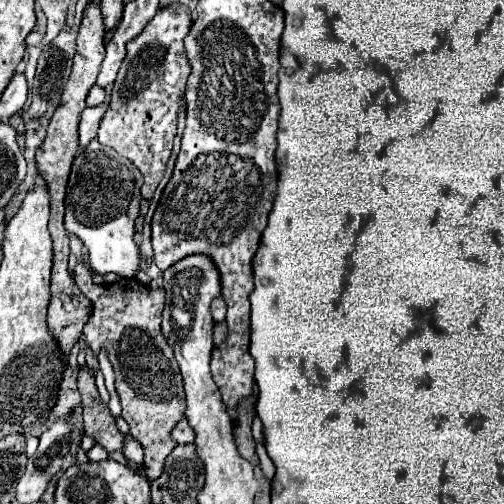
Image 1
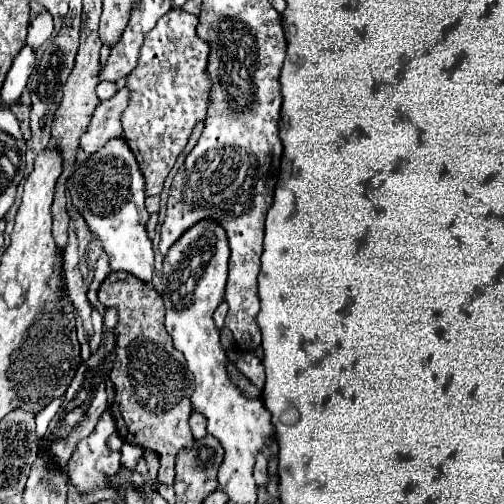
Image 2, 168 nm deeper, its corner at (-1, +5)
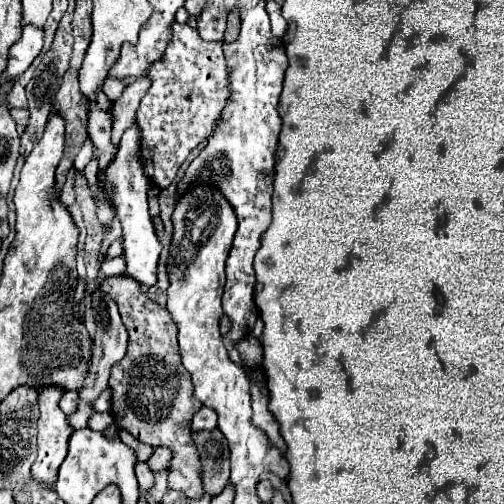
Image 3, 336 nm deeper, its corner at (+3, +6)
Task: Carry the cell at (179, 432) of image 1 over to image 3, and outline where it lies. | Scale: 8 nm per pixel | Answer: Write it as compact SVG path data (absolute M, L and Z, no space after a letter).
M203 406L191 420L191 430L193 432L197 432L197 430L213 430L215 426L217 426L217 414L207 406Z

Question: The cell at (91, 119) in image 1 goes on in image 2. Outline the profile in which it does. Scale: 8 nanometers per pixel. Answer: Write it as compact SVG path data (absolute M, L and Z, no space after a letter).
M121 89L113 99L101 101L97 113L91 119L89 131L81 137L81 149L87 155L97 153L107 141L121 137L121 115L129 103L129 89Z

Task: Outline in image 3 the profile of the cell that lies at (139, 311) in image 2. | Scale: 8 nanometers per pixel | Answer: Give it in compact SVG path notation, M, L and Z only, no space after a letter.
M111 276L101 284L99 290L109 294L117 302L121 320L123 320L127 332L129 332L127 354L121 362L113 364L111 378L109 378L109 386L113 390L113 398L111 398L113 422L115 422L117 428L123 428L123 430L131 432L143 444L149 444L153 448L157 448L157 446L171 448L173 458L169 462L169 476L167 476L169 488L181 490L189 498L201 498L201 494L203 494L201 478L199 478L201 476L201 462L199 462L197 448L191 440L191 426L189 426L195 410L201 408L201 402L195 400L195 396L193 396L191 374L187 370L183 372L183 368L181 368L181 356L179 356L179 348L177 348L177 328L175 328L169 312L165 308L161 308L157 302L149 300L139 290L139 284L129 276Z

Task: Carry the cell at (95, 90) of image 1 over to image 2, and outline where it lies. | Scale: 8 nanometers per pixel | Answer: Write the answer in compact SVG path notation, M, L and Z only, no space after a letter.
M101 81L101 83L97 85L97 95L99 95L101 101L103 101L103 99L111 99L115 93L117 93L117 85L115 85L115 83Z

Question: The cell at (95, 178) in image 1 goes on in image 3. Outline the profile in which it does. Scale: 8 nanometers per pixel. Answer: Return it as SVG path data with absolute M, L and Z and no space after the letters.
M135 124L121 138L113 164L109 164L97 176L99 176L99 180L107 182L105 190L113 198L113 210L123 228L121 242L123 242L123 256L127 262L125 274L135 278L139 284L153 286L157 282L157 260L161 254L161 244L155 236L155 228L153 228L153 222L151 222L151 216L147 210L147 192L151 186L149 186L149 178L145 178L143 166L139 162L139 128Z

